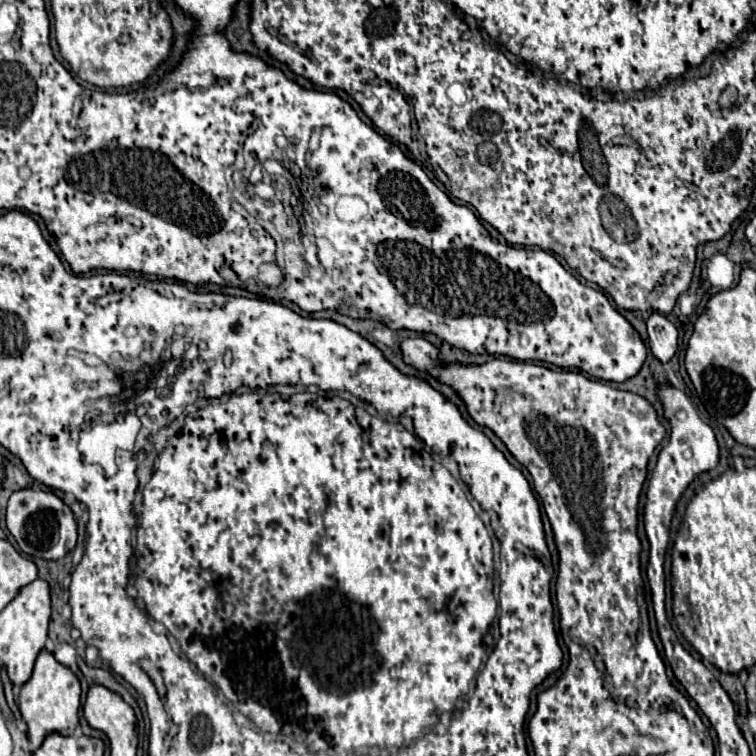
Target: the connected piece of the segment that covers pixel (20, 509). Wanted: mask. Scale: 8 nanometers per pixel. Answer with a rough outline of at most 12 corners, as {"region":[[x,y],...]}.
{"region":[[52,491],[10,495],[6,527],[26,555],[76,547],[72,509]]}

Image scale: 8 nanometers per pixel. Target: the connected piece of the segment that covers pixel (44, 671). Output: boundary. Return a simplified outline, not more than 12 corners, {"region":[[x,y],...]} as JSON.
{"region":[[42,649],[20,689],[32,749],[74,733],[80,681]]}

